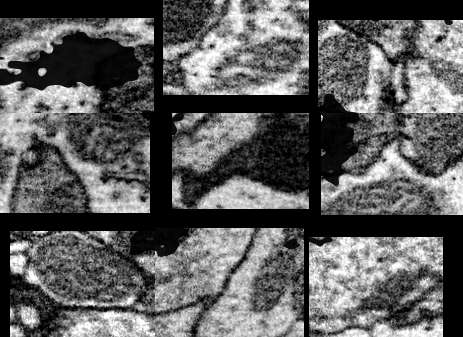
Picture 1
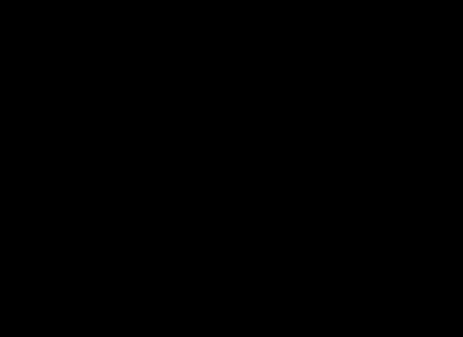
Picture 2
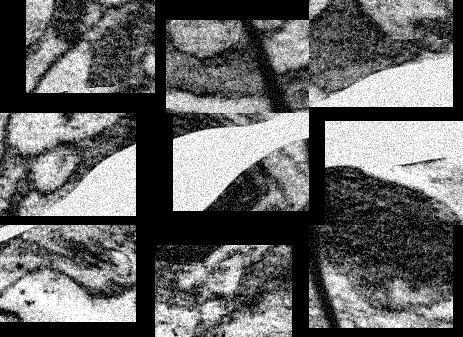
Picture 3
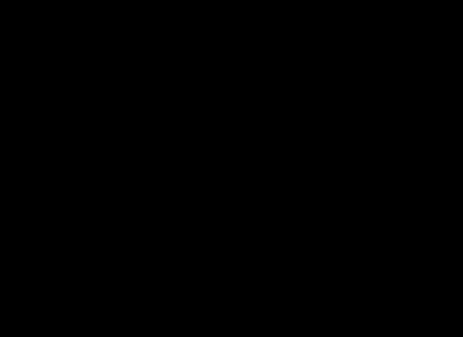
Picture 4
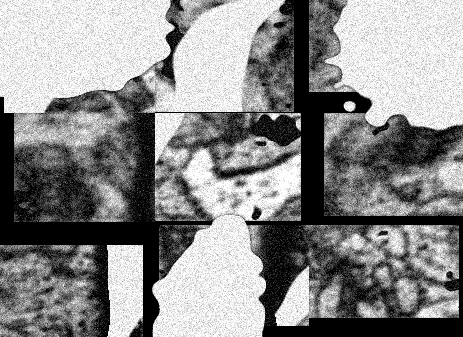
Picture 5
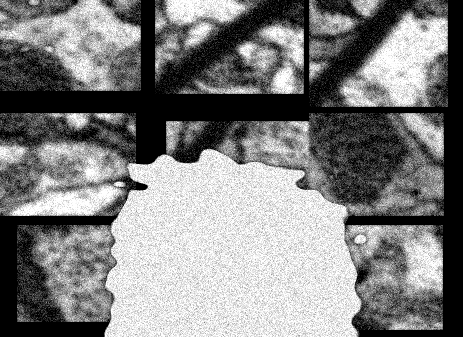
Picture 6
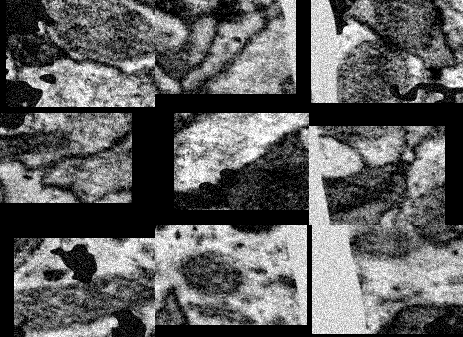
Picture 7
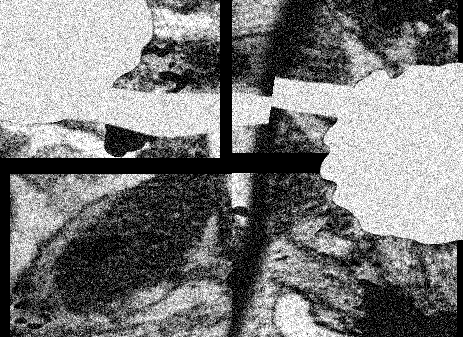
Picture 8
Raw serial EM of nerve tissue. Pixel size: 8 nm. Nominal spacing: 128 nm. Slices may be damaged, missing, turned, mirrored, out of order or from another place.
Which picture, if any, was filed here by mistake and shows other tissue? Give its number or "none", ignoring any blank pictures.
none

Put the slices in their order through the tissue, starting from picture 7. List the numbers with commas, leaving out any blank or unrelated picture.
7, 1, 6, 3, 8, 5

